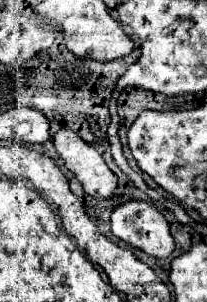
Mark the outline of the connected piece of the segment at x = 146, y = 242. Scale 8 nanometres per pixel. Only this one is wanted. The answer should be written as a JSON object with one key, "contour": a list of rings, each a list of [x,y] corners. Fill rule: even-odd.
{"contour":[[[127,201],[111,215],[111,231],[131,247],[153,257],[169,257],[173,253],[173,237],[163,213],[147,201]]]}

